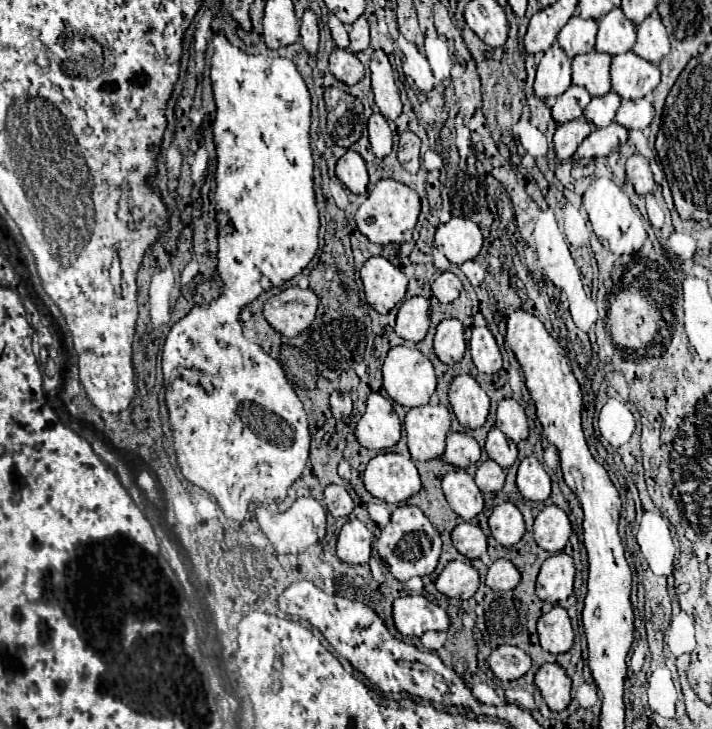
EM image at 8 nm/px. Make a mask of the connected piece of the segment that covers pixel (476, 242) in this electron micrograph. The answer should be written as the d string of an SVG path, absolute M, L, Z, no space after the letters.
M453 217L449 223L439 225L435 233L435 247L455 265L475 259L483 247L481 229L463 217Z

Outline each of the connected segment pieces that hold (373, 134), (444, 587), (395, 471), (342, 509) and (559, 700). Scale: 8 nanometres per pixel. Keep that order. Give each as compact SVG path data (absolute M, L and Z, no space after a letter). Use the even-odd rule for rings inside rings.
M375 111L369 117L369 141L371 141L371 151L375 153L375 157L385 157L391 153L391 129L387 125L387 119Z
M451 561L437 577L435 587L445 597L469 599L479 587L479 573L467 561Z
M399 453L375 455L363 473L365 489L387 503L403 503L421 489L417 467Z
M327 485L325 507L333 517L347 517L353 511L353 499L343 485Z
M545 663L533 677L551 711L563 711L571 701L571 679L557 663Z

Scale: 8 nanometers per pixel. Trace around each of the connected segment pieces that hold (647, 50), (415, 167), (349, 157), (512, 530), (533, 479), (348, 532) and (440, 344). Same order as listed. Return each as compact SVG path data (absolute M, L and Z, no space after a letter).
M649 15L637 27L637 41L631 51L653 65L659 65L659 61L669 53L669 35L659 15Z
M413 131L401 135L397 147L397 159L409 173L419 171L419 147L421 147L421 139Z
M347 149L347 153L337 161L337 169L335 169L339 181L355 195L365 195L367 193L367 183L369 183L369 177L367 177L367 167L365 167L365 161L363 157L353 151L353 149Z
M501 503L489 515L489 529L499 545L511 547L523 537L525 521L513 503Z
M525 457L517 469L517 489L527 501L545 501L551 493L551 479L535 457Z
M359 519L347 521L337 537L337 557L349 565L363 565L371 557L373 535Z
M445 319L437 325L435 333L435 355L445 365L455 365L465 353L463 325L457 319Z

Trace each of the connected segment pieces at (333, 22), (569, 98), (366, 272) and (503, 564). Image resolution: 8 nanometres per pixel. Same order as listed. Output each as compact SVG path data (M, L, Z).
M329 15L329 29L331 29L331 37L337 43L337 47L339 49L347 49L349 47L347 29L345 29L345 25L335 15Z
M571 85L563 95L557 97L557 101L551 109L551 115L553 115L555 123L567 123L571 119L581 117L583 109L587 107L589 101L591 101L591 95L585 89Z
M371 257L361 267L361 281L367 303L377 313L389 313L407 291L407 277L385 257Z
M497 559L489 571L487 571L487 587L491 587L493 591L511 591L517 587L521 579L521 573L515 569L515 565L507 559Z

